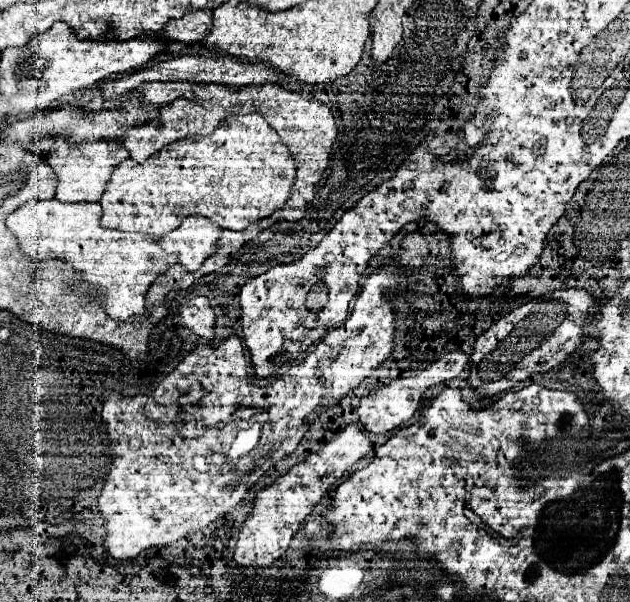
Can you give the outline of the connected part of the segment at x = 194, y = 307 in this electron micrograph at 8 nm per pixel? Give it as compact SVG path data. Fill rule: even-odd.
M193 297L189 305L181 305L179 313L183 317L183 323L195 333L205 339L213 339L213 325L215 325L215 313L209 305L207 297Z

